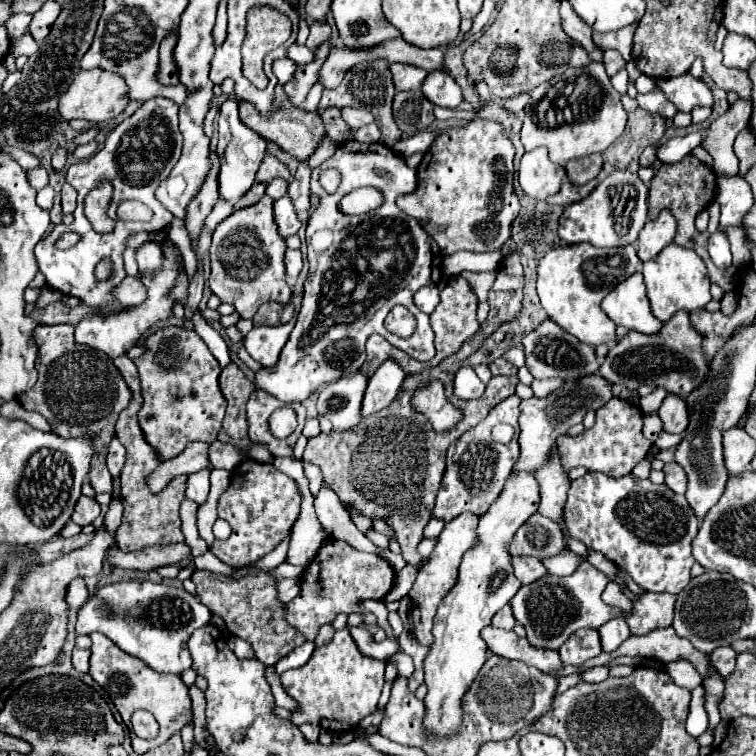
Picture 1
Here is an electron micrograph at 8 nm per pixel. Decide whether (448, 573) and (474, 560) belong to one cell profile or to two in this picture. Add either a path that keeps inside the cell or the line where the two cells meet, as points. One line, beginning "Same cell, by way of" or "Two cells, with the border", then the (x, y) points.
Two cells, with the border (429, 647), (433, 644), (431, 631), (438, 606), (445, 599), (446, 594), (456, 585), (463, 555), (472, 548), (477, 540), (479, 517)

